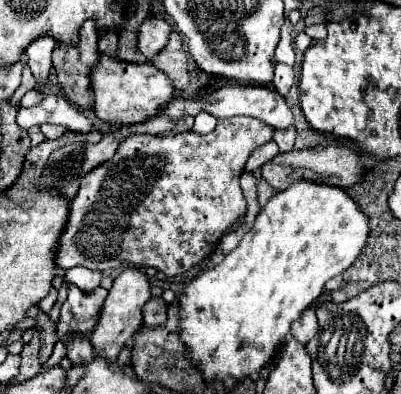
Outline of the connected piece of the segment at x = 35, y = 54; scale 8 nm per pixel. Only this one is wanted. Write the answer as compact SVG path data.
M40 36L38 40L34 40L30 44L30 48L26 50L28 56L28 66L36 78L38 88L44 88L48 84L48 76L50 76L50 66L52 66L52 50L54 50L56 42L50 36Z

